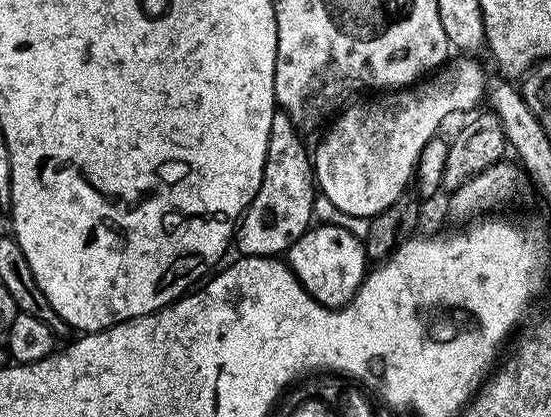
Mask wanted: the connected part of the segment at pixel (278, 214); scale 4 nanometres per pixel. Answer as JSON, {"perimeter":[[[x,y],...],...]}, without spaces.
{"perimeter":[[[275,112],[273,123],[269,127],[269,147],[265,155],[265,171],[261,179],[261,187],[237,226],[237,245],[239,241],[238,252],[240,254],[249,257],[279,257],[286,254],[289,246],[300,241],[306,235],[307,230],[312,228],[317,182],[313,157],[309,152],[309,145],[307,149],[306,143],[303,142],[303,137],[304,134],[296,129],[286,113]]]}

